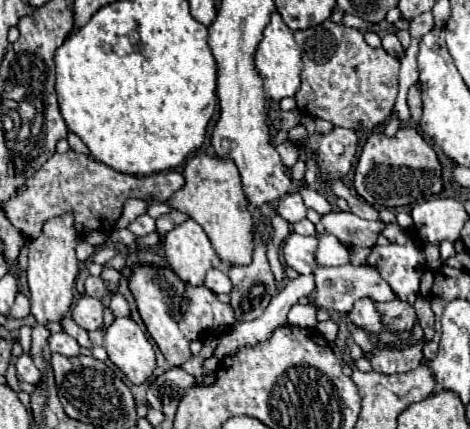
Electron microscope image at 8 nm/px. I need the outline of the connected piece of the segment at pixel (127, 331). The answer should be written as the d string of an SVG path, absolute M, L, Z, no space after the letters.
M116 318L112 322L104 336L104 348L132 384L146 382L156 368L154 348L132 318Z

